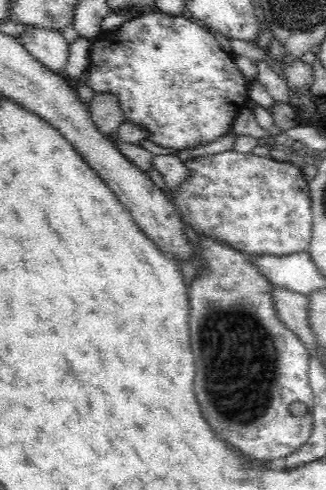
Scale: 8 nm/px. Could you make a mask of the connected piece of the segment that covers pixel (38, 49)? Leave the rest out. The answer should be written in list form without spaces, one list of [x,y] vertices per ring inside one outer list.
[[[33,27],[21,34],[18,40],[35,60],[56,73],[61,73],[67,64],[70,44],[61,35],[61,31]]]

